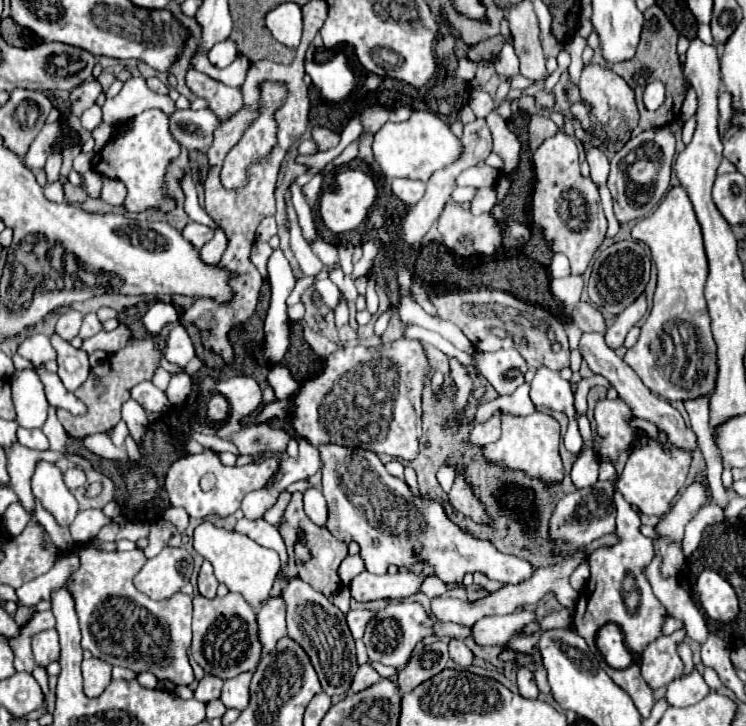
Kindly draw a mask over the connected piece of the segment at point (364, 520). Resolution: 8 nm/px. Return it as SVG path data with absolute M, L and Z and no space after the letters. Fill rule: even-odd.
M319 445L321 459L323 459L323 495L329 505L329 519L327 519L327 529L337 535L337 539L351 543L357 541L361 545L361 557L365 561L365 567L369 573L375 575L385 575L389 565L397 567L411 567L417 561L429 561L435 567L435 573L441 581L445 583L461 583L465 573L475 573L481 571L489 579L501 581L501 583L511 583L517 585L521 581L527 581L535 567L519 559L515 555L503 555L499 553L491 541L481 541L469 535L467 531L459 529L455 523L449 521L445 515L443 507L437 501L429 501L423 497L415 497L407 483L389 475L385 465L379 461L379 457L373 451L367 449L349 449L341 445Z

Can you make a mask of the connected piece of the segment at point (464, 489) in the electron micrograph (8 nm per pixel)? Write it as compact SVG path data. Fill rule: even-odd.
M465 469L457 475L455 485L449 493L449 503L463 515L469 515L475 523L479 525L491 525L491 517L485 513L485 505L483 501L477 497L475 487L467 481L465 477Z

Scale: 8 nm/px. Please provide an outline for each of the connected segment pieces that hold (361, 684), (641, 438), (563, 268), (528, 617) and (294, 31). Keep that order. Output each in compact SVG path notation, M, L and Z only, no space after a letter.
M365 663L365 665L361 665L359 667L359 671L357 671L357 675L353 677L353 685L351 685L351 691L353 693L357 693L357 691L363 691L363 689L367 689L367 687L371 687L373 683L377 683L381 677L379 677L379 673L371 667L371 663Z
M617 397L615 401L603 399L595 405L599 459L617 465L621 451L631 455L635 449L641 449L649 443L649 437L643 429L631 427L633 419L635 415L631 407L621 397Z
M553 253L551 255L551 265L549 265L549 271L553 277L567 277L571 273L569 269L569 261L563 253Z
M527 609L503 617L483 617L473 625L473 639L479 645L499 645L521 635L523 629L535 619L537 615Z
M283 3L275 7L267 15L267 27L273 33L273 37L287 45L297 47L301 39L301 9L295 3Z

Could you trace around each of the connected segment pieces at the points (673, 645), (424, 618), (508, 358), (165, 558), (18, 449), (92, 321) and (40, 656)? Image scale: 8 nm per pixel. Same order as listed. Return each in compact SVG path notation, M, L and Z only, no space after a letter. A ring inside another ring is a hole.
M679 629L673 635L657 637L643 651L641 677L653 691L685 675L683 661L677 655L677 643L681 643L683 639L685 639L685 629Z
M391 601L385 609L377 611L365 629L363 643L367 645L367 653L371 661L379 661L383 665L391 665L397 669L403 669L411 657L411 651L415 649L417 641L437 635L437 637L471 637L471 629L455 623L435 623L421 603L405 603L405 601Z
M449 344L449 356L457 357L465 365L475 363L497 393L513 393L523 383L523 375L527 373L527 363L517 349L479 353L477 359L473 359L469 353L462 352L454 346L452 348Z
M163 547L159 555L149 559L135 575L135 587L151 599L163 601L173 597L189 583L193 573L193 557L183 547Z
M15 441L7 451L7 473L9 473L11 489L15 491L23 509L29 513L35 511L35 495L31 491L33 467L45 459L47 459L47 453L31 451L18 441Z
M89 313L89 315L85 315L85 319L83 319L79 337L81 337L81 339L89 339L89 337L97 335L101 329L103 329L103 327L101 327L101 321L97 319L97 315L95 315L95 313Z
M55 629L41 631L33 637L33 653L39 667L47 667L53 661L59 661L59 637Z

